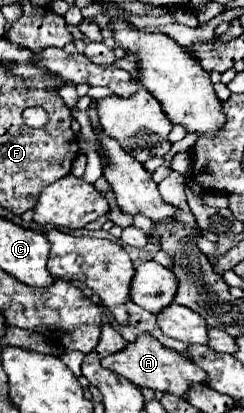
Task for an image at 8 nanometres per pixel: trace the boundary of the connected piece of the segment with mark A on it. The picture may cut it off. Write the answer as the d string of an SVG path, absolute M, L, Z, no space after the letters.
M141 333L133 343L127 343L125 349L105 357L101 361L101 365L115 371L121 377L125 377L127 381L131 381L137 387L149 387L149 389L155 389L161 393L173 393L179 397L185 397L191 383L207 383L207 375L203 369L199 369L185 355L163 347L149 333Z

